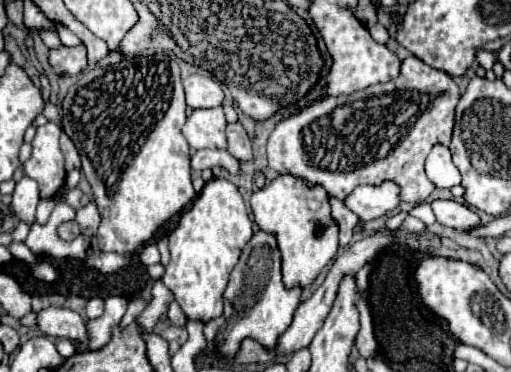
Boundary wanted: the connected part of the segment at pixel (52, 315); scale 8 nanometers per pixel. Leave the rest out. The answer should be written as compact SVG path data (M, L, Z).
M49 307L37 313L37 323L39 329L57 339L69 339L77 345L77 351L87 351L89 345L89 331L87 323L83 317L71 309L59 309L59 307Z

